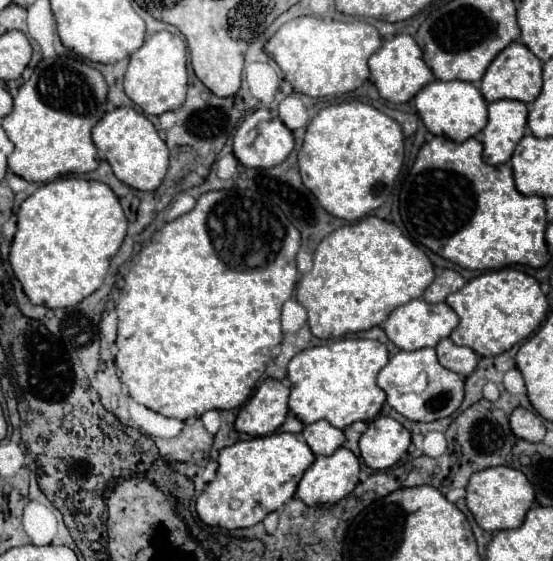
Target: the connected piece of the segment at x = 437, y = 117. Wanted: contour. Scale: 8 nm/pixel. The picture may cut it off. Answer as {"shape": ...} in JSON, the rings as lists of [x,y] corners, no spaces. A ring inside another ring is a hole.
{"shape":[[[432,81],[414,97],[418,115],[422,117],[428,131],[444,135],[452,141],[466,141],[478,135],[488,123],[488,103],[482,97],[478,85],[468,81]]]}

